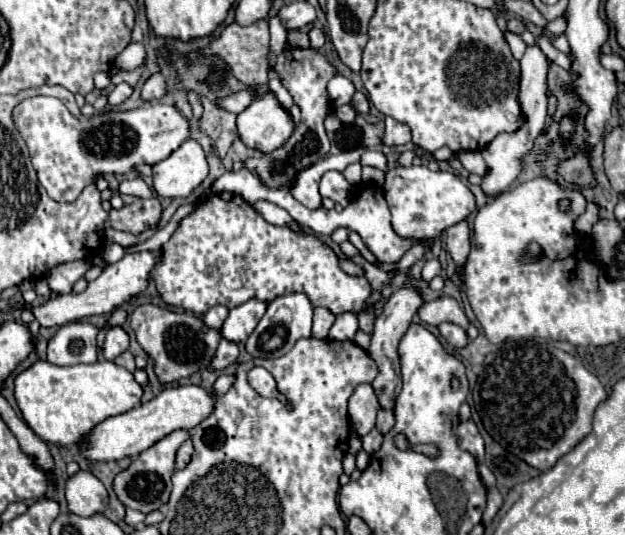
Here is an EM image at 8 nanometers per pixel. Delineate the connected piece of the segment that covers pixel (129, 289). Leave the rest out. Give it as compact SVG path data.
M161 249L127 253L121 261L105 267L103 273L95 281L91 281L83 293L79 293L79 295L61 295L57 299L49 299L41 307L31 307L31 305L23 305L23 307L31 309L35 313L35 319L41 323L41 327L61 327L61 325L73 323L73 321L89 317L89 315L111 313L113 309L125 305L131 297L137 297L147 289L147 285L151 281L151 273L161 261L163 261L163 251Z

